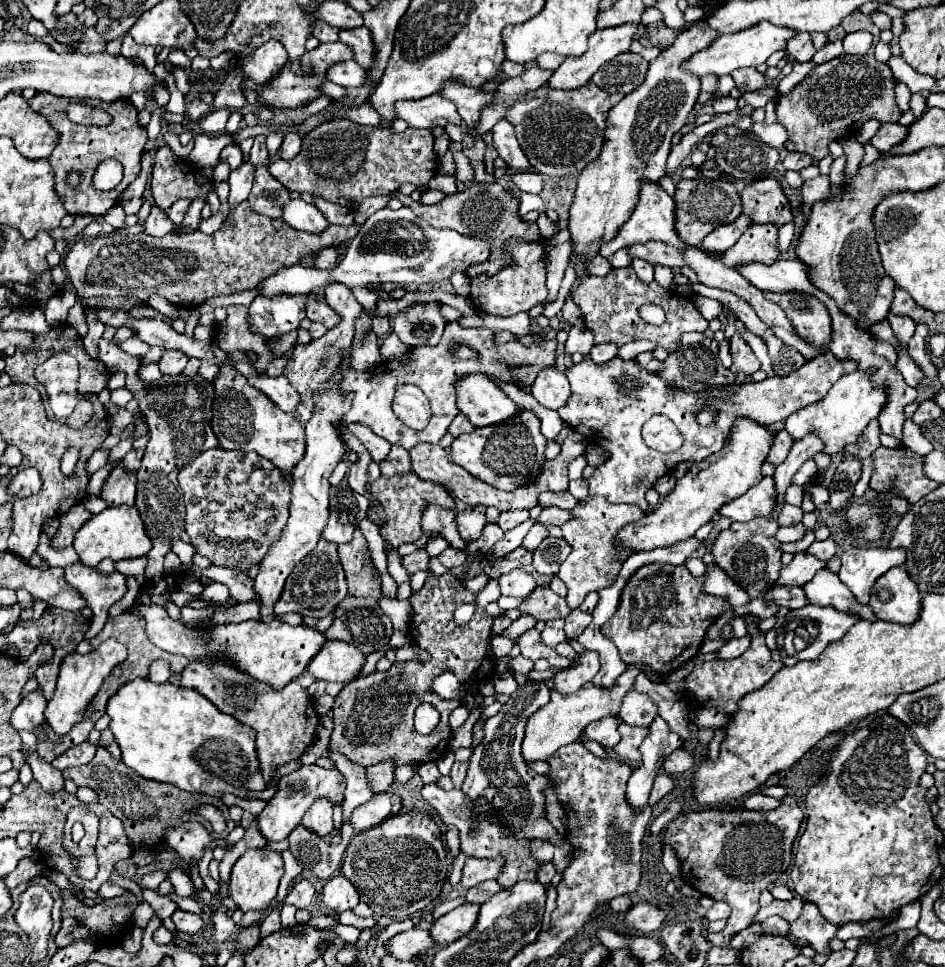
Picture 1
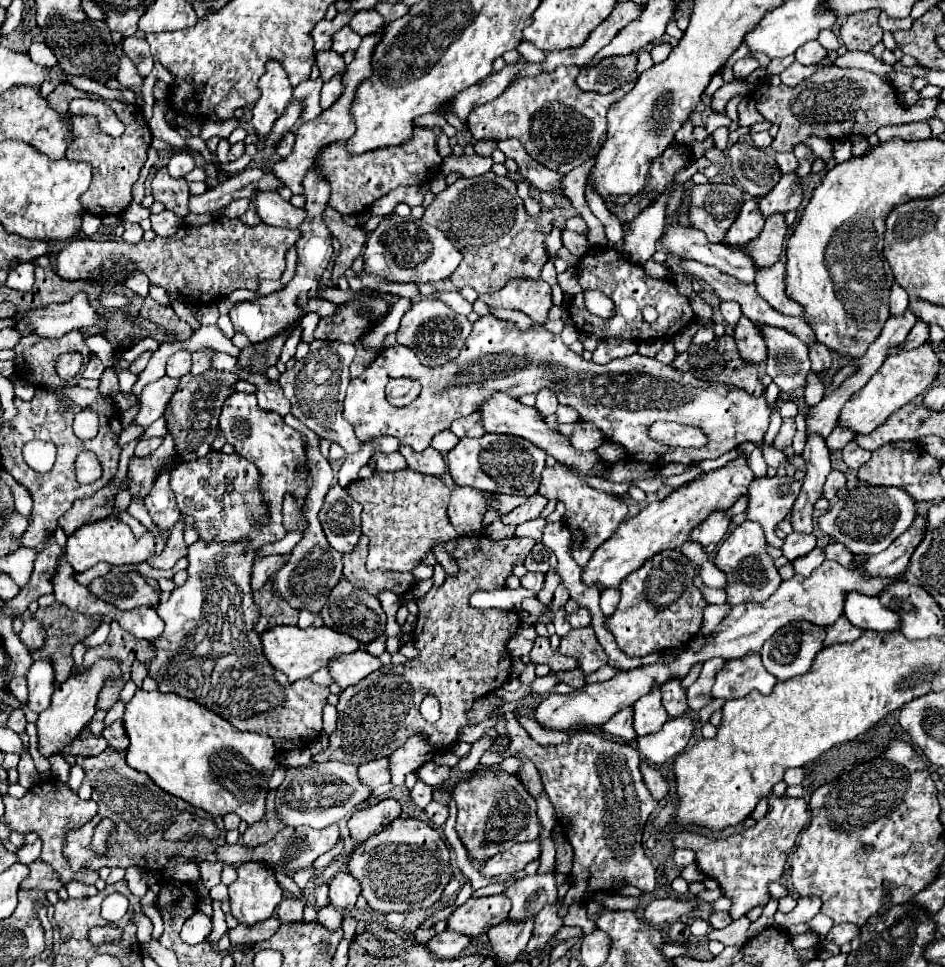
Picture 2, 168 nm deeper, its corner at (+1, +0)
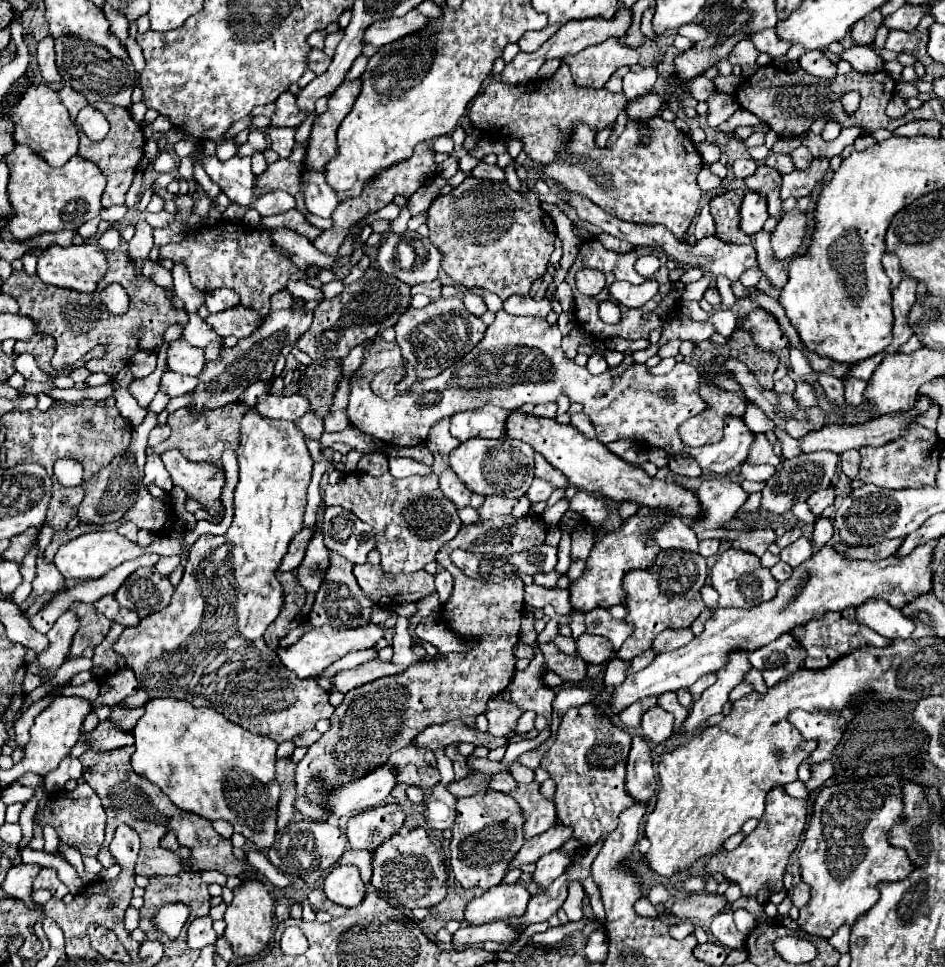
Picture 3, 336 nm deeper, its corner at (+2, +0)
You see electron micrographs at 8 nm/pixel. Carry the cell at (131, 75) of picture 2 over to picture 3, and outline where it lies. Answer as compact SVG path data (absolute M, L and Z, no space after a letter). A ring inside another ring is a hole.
M105 3L105 7L103 7L103 13L105 13L105 17L107 17L107 21L111 23L111 33L115 33L115 37L121 41L121 45L125 47L125 43L127 43L127 27L129 27L129 23L127 23L127 19L125 17L121 17L109 3Z

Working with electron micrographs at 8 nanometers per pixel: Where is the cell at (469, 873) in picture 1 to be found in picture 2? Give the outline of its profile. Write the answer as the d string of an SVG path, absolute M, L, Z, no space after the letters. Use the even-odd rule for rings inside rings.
M534 839L530 843L520 843L504 853L498 853L496 857L492 857L492 861L486 861L480 867L480 873L484 877L512 875L512 873L522 871L530 861L534 861L538 857L540 857L540 841Z

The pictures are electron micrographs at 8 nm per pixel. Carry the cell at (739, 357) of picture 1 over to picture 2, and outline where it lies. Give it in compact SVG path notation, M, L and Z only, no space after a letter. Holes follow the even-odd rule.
M740 317L740 321L734 327L734 337L736 337L736 345L740 349L742 359L752 361L752 363L762 363L766 361L768 355L768 347L766 341L762 337L762 329L752 323L748 317Z

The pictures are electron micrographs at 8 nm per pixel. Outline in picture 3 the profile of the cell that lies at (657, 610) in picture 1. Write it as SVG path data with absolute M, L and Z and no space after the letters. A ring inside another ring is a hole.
M679 549L661 551L657 555L655 565L651 565L649 569L627 573L627 577L623 579L623 589L627 593L625 623L633 627L633 633L625 639L617 657L631 661L639 653L651 649L653 639L665 629L689 629L705 607L699 593L699 589L705 583L705 577L707 577L705 559L697 553L687 553Z

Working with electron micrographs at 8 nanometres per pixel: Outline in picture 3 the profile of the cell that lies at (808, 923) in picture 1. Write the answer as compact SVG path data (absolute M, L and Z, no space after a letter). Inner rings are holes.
M797 883L795 889L793 889L793 893L791 893L791 901L793 901L793 905L797 909L801 909L803 905L807 905L807 901L809 901L809 885Z

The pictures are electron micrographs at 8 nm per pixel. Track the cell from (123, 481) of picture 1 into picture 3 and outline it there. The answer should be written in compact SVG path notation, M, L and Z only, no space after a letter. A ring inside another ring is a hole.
M235 401L225 405L223 409L213 409L205 411L203 415L195 415L195 419L189 415L187 409L177 409L167 419L167 425L171 427L171 437L159 443L157 447L149 447L145 453L163 455L167 449L179 449L189 461L211 461L215 465L221 465L223 449L237 449L239 445L239 421L247 409L247 405Z

